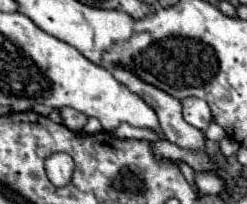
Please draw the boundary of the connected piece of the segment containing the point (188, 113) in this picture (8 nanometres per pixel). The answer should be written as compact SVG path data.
M188 98L188 100L182 100L182 106L184 106L184 120L204 132L208 128L208 124L212 122L212 112L210 112L206 100Z

